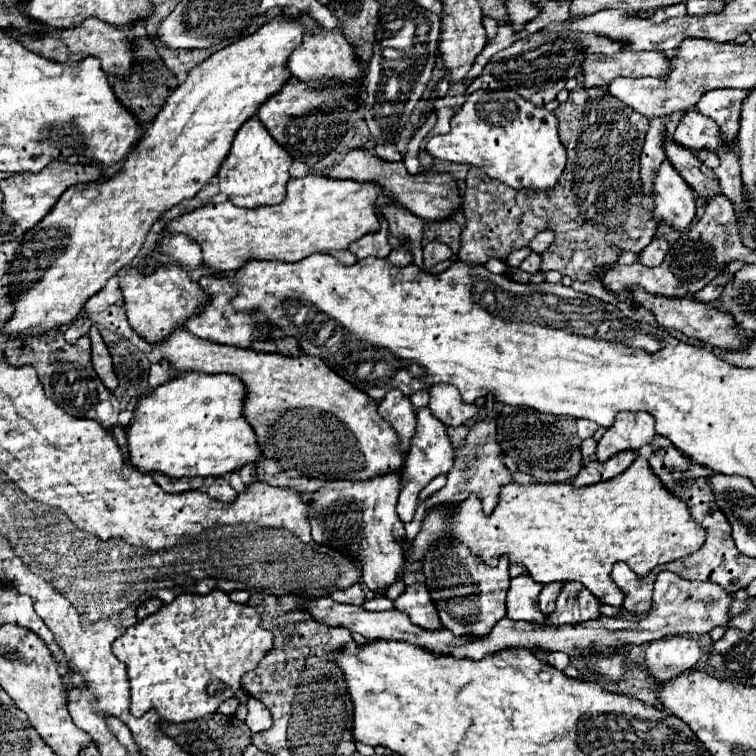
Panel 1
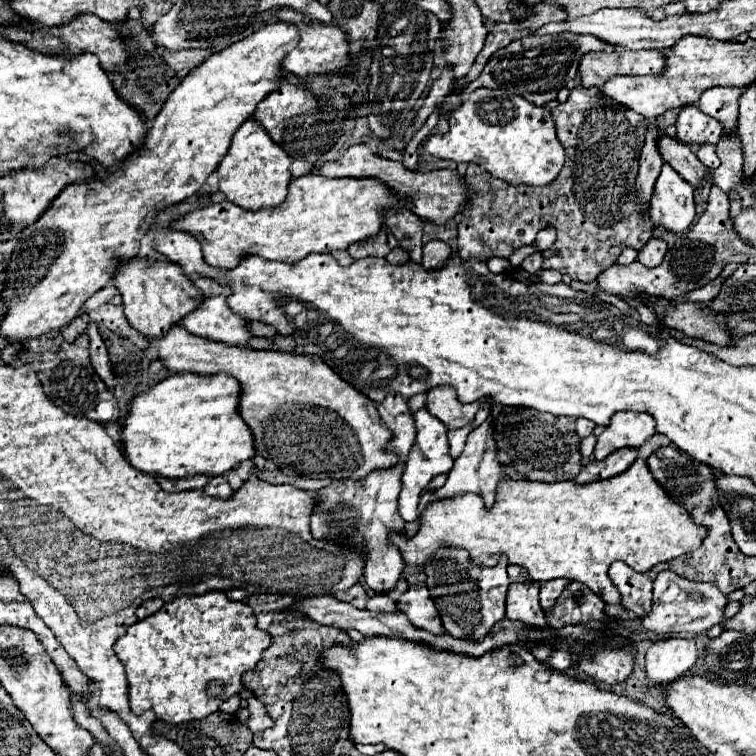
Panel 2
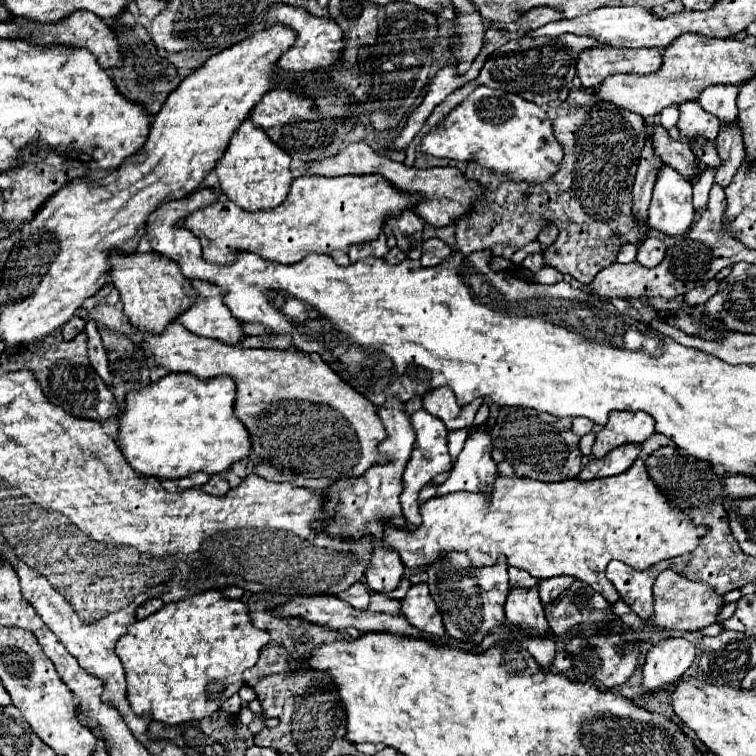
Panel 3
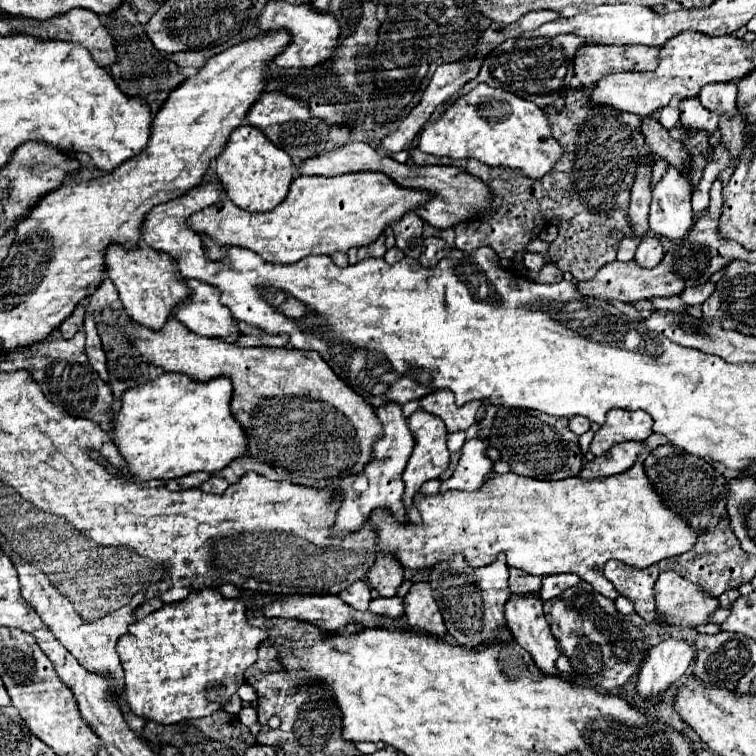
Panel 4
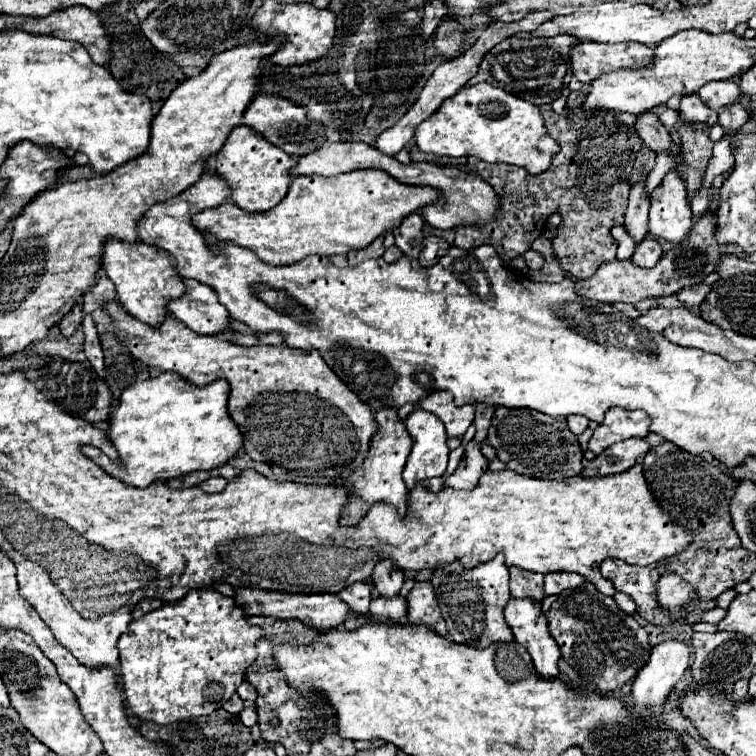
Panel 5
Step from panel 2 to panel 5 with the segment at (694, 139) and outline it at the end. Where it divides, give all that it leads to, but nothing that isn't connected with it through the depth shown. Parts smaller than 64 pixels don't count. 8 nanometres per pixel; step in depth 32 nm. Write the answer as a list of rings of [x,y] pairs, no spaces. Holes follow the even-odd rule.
[[[686,96],[680,102],[680,118],[686,124],[704,124],[714,126],[718,122],[718,114],[712,112],[698,96]]]

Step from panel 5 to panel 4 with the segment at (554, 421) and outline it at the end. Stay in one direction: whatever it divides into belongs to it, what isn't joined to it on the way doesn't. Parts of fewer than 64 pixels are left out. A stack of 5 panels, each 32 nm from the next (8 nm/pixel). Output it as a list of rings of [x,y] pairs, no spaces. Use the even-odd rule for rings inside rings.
[[[500,408],[490,430],[490,444],[500,450],[502,460],[512,466],[514,474],[536,480],[572,478],[582,470],[582,452],[578,436],[568,428],[566,418],[554,418],[536,410]]]

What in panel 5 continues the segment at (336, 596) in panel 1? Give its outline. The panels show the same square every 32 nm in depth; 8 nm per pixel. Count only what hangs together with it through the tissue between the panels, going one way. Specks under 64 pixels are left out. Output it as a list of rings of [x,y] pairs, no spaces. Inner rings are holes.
[[[356,582],[350,584],[348,588],[344,588],[344,592],[338,594],[354,612],[366,614],[368,612],[368,604],[370,604],[370,586],[366,582]]]

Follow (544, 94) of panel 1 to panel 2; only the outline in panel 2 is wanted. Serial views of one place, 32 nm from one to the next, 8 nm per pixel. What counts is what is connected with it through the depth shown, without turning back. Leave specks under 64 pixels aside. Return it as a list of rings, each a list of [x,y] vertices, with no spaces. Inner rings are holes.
[[[562,32],[552,36],[526,36],[522,40],[514,40],[508,48],[502,48],[496,52],[496,56],[486,64],[482,74],[472,82],[474,90],[480,86],[486,88],[510,88],[510,92],[516,92],[518,96],[530,100],[536,106],[546,106],[550,100],[556,100],[558,90],[566,86],[568,80],[572,80],[578,72],[580,58],[586,52],[592,52],[588,48],[578,48],[580,36]]]

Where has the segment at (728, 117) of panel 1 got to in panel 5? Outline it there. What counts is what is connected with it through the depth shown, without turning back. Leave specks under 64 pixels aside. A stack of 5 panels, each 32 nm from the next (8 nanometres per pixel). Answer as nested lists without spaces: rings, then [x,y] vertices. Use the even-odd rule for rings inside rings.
[[[722,80],[722,82],[708,82],[704,84],[704,88],[700,88],[698,96],[704,104],[708,104],[708,108],[712,110],[720,110],[720,108],[728,108],[738,100],[738,84],[732,80]]]

